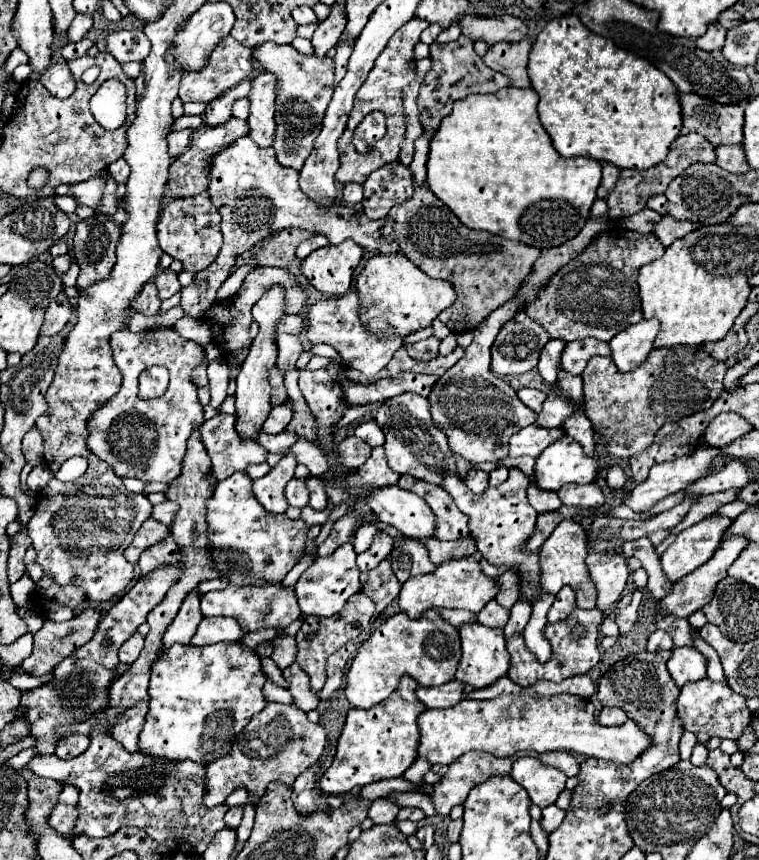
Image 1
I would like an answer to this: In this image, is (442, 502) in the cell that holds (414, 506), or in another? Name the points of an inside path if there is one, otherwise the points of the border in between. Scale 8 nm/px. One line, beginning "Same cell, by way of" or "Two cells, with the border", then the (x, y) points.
Two cells, with the border (398, 484), (398, 487), (416, 493), (417, 496), (422, 497), (428, 503), (434, 515), (436, 515), (436, 532), (434, 536)

